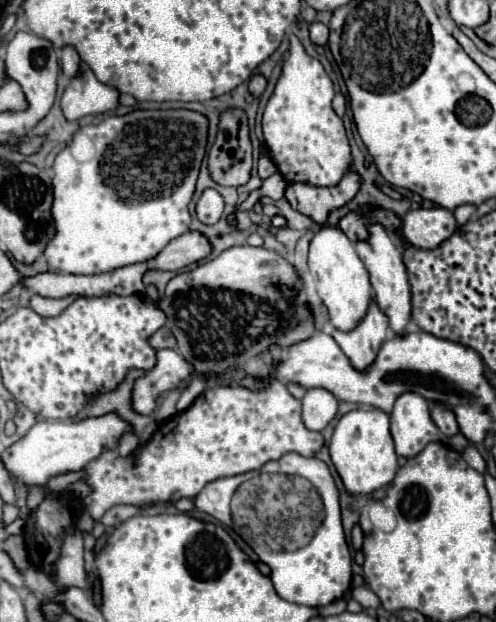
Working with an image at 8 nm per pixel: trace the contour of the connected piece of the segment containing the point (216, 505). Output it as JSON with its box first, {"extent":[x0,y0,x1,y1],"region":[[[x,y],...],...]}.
{"extent":[193,473,253,525],"region":[[[243,473],[243,475],[235,475],[235,477],[221,477],[221,479],[207,483],[203,487],[203,491],[193,499],[195,509],[213,515],[215,519],[219,519],[225,525],[231,525],[231,511],[229,511],[231,497],[233,497],[235,489],[243,481],[249,481],[251,477],[253,477],[253,473]]]}

